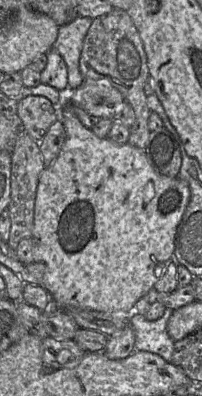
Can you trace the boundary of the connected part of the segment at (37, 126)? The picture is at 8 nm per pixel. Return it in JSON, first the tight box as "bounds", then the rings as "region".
{"bounds":[17,96,58,142],"region":[[[27,96],[18,101],[17,114],[22,121],[22,129],[33,140],[40,142],[50,126],[58,119],[58,108],[44,96]]]}

